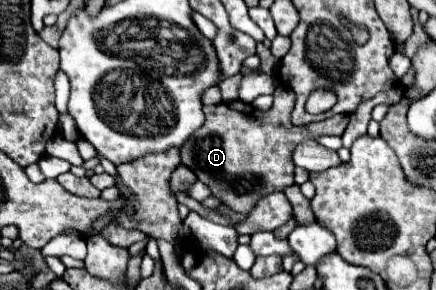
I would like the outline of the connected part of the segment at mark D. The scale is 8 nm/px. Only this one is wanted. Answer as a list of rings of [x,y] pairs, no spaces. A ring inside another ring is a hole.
[[[281,85],[273,93],[275,101],[269,111],[259,111],[243,101],[229,101],[211,107],[203,107],[205,123],[183,143],[181,161],[189,167],[199,181],[203,181],[215,199],[237,213],[249,213],[251,205],[267,193],[281,191],[293,185],[291,153],[303,139],[317,139],[321,135],[343,135],[349,117],[333,115],[319,123],[295,127],[291,123],[291,109],[295,105],[295,93]]]

